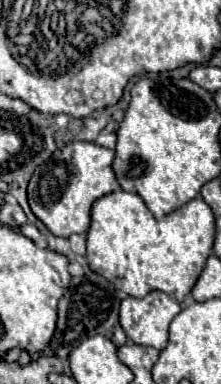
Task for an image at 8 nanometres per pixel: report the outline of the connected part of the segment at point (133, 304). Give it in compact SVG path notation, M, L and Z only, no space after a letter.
M153 290L143 298L127 296L121 302L119 322L129 340L141 346L163 350L169 338L169 324L181 312L179 302L165 292Z

